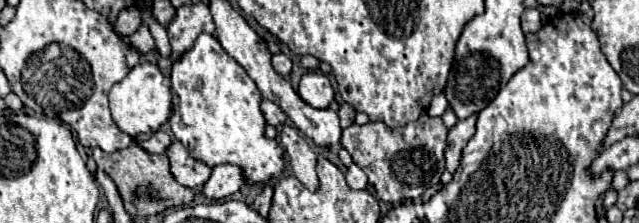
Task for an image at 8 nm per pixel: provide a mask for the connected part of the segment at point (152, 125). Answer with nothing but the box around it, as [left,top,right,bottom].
[109,62,171,138]

